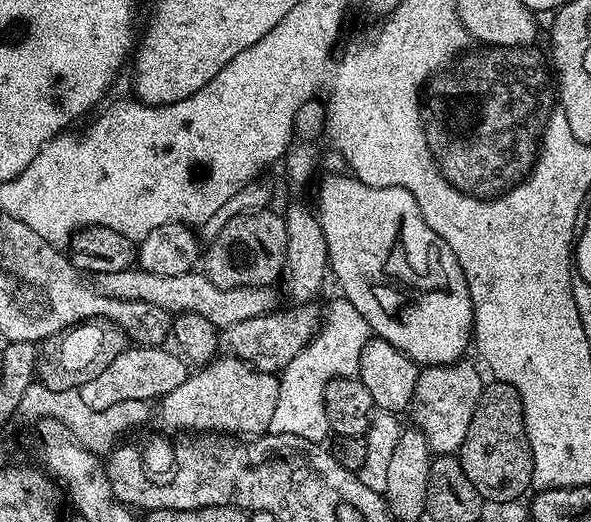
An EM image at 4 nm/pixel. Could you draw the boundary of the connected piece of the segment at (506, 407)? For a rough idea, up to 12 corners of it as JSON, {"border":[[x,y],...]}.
{"border":[[513,385],[484,386],[457,458],[488,504],[532,490]]}

